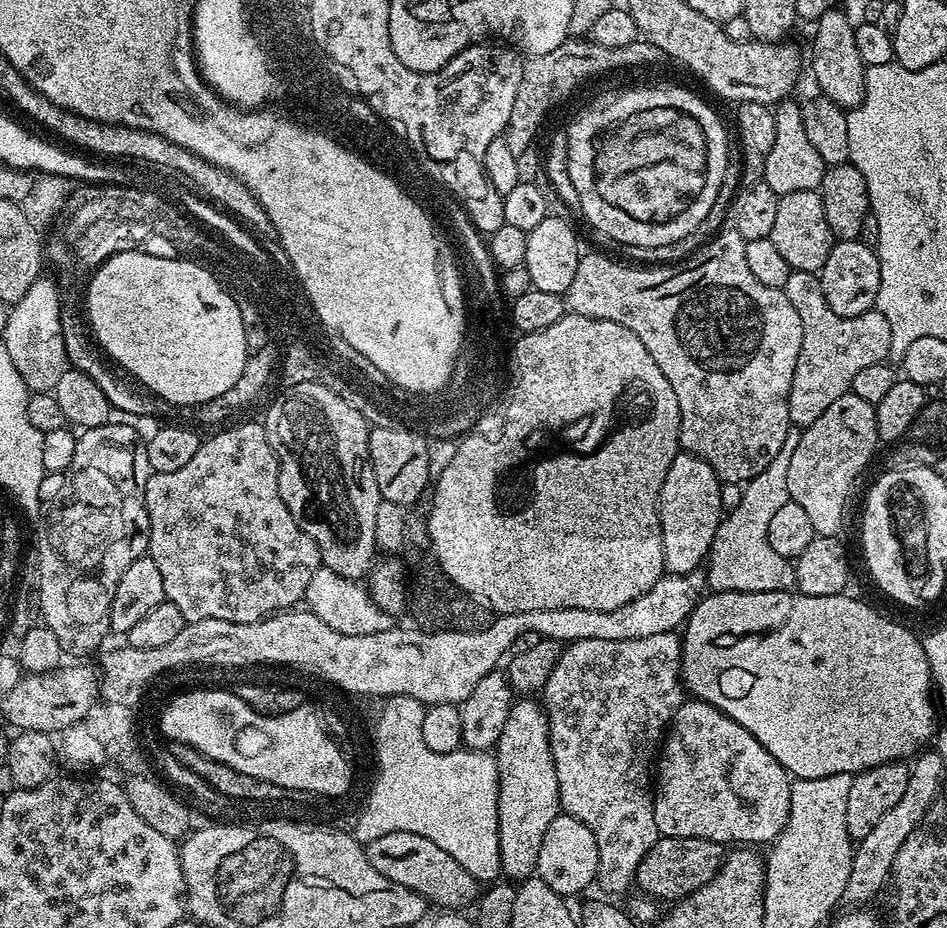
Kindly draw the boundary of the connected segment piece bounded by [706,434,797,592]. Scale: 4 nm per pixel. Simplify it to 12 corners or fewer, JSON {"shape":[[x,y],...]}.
{"shape":[[797,437],[743,485],[706,561],[712,592],[775,592],[768,531]]}

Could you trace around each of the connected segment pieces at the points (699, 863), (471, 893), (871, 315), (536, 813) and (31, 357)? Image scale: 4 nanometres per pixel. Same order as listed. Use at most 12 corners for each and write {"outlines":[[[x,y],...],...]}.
{"outlines":[[[661,836],[636,870],[648,898],[675,902],[720,870],[726,848]],[[410,830],[366,845],[370,866],[440,910],[477,903],[478,882]],[[815,273],[782,287],[802,319],[792,424],[805,428],[883,363],[877,308],[841,314]],[[511,705],[498,766],[500,870],[536,870],[561,815],[548,715]],[[55,279],[8,308],[2,340],[33,393],[69,363]]]}

